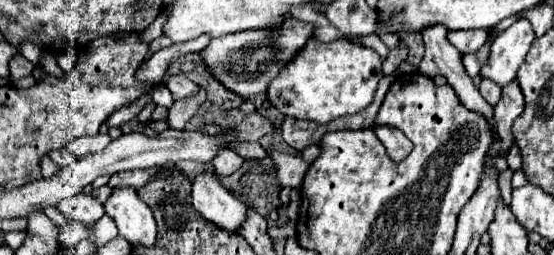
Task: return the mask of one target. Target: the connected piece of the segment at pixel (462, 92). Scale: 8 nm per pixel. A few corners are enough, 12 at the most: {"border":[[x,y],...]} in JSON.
{"border":[[444,25],[422,33],[420,71],[444,75],[460,105],[480,111],[492,133],[494,109],[464,71],[462,55],[446,39]]}

